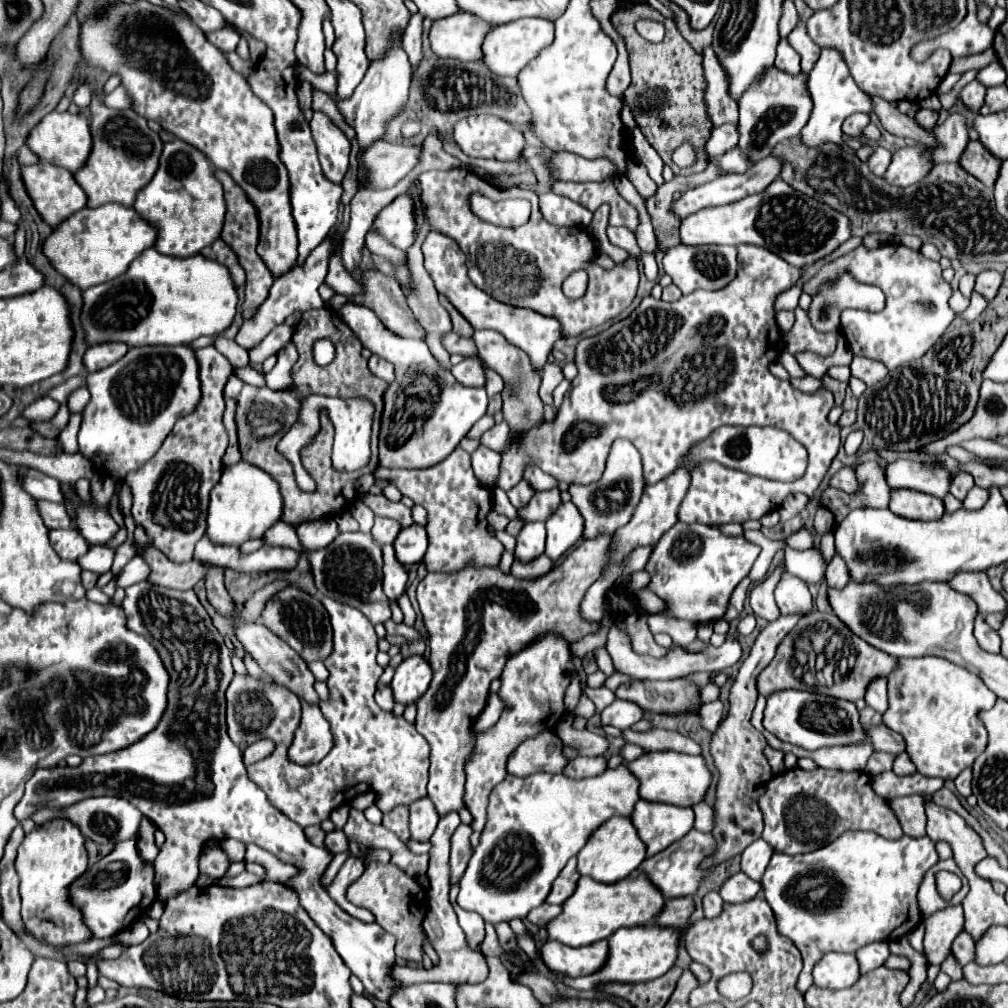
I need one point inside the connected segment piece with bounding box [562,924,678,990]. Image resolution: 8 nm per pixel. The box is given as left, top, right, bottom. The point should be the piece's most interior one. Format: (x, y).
(642, 953)

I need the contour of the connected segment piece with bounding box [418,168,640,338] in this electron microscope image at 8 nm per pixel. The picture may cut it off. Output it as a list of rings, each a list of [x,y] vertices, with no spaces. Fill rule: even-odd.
[[[454,168],[448,172],[430,170],[424,172],[418,178],[418,182],[420,182],[420,204],[424,206],[430,230],[454,238],[458,246],[466,254],[470,254],[468,264],[470,280],[498,302],[530,308],[542,316],[558,318],[566,338],[576,338],[594,326],[602,326],[608,320],[618,318],[620,312],[632,304],[640,280],[637,258],[630,256],[624,263],[617,264],[610,270],[588,264],[590,256],[596,250],[588,230],[586,228],[580,230],[578,226],[560,228],[548,224],[538,210],[538,196],[532,190],[522,190],[520,186],[508,190],[496,190],[490,182],[472,174],[466,168]],[[472,194],[482,194],[492,200],[526,198],[532,204],[530,220],[518,228],[494,226],[478,218],[470,210]],[[580,268],[584,268],[590,276],[588,290],[578,300],[566,298],[560,288],[562,280]]]

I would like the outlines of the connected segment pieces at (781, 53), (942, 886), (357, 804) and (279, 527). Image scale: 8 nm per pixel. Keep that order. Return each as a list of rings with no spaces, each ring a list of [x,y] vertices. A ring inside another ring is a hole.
[[[780,40],[778,42],[778,54],[776,54],[776,68],[790,74],[790,76],[798,76],[800,72],[800,56],[798,52],[788,44],[788,40]]]
[[[948,871],[936,874],[936,884],[938,892],[946,900],[950,900],[962,887],[961,879]]]
[[[368,791],[358,795],[354,800],[351,801],[351,806],[354,808],[364,811],[366,808],[374,804],[375,802],[375,793]]]
[[[276,522],[274,526],[270,526],[264,532],[262,540],[264,540],[266,546],[288,546],[288,548],[294,548],[294,550],[299,552],[309,552],[298,542],[296,528],[288,526],[284,522]]]

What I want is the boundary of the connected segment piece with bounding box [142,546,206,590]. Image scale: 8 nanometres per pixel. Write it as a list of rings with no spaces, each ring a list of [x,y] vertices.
[[[150,546],[146,552],[142,552],[142,556],[146,558],[146,562],[152,568],[150,574],[150,582],[158,584],[158,586],[168,586],[168,588],[178,588],[178,590],[188,590],[192,588],[198,580],[204,578],[204,568],[192,560],[192,562],[174,562],[168,556],[164,556],[162,552],[158,552],[154,546]]]

